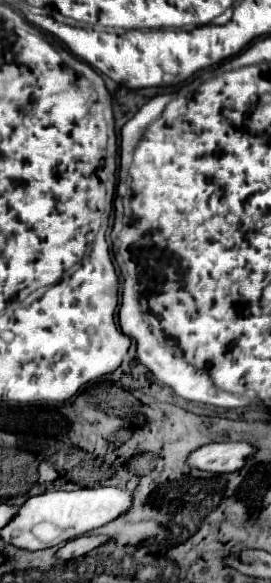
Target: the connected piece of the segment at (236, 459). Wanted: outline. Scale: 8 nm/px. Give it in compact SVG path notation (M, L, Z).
M245 442L205 444L187 456L187 464L205 472L235 472L253 454L255 450Z

